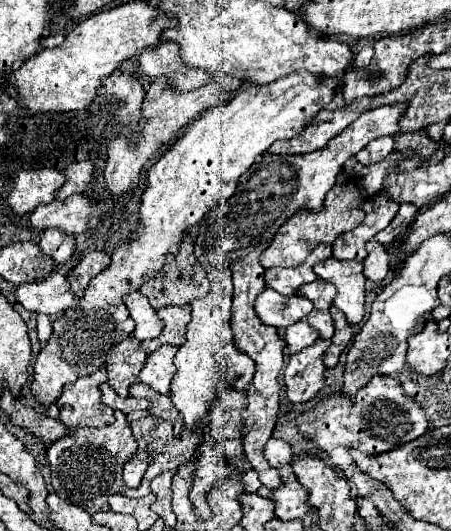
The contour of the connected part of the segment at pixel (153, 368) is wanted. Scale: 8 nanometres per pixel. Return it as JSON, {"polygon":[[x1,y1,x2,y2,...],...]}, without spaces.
{"polygon":[[163,344,159,350,149,354,149,358,139,374,139,380,161,394,169,394,169,384,175,374,175,366,173,366,175,352,177,352,175,346]]}

